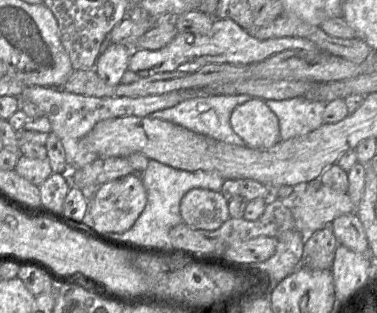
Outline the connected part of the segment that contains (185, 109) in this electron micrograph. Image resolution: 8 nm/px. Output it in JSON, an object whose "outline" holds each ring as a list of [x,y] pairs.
{"outline":[[[204,95],[182,101],[174,107],[156,111],[149,116],[154,119],[165,120],[180,125],[192,132],[210,136],[216,140],[237,146],[246,146],[231,127],[230,116],[238,105],[252,99],[250,95]]]}

